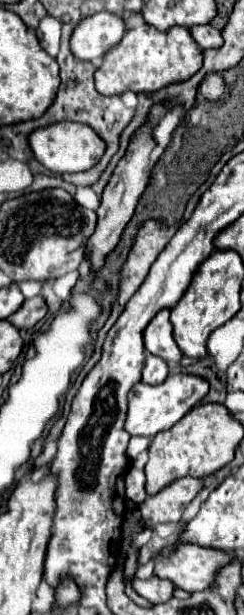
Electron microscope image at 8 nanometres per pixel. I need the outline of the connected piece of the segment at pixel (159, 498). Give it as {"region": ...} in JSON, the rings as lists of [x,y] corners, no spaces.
{"region":[[[183,477],[165,487],[165,491],[159,491],[157,495],[143,501],[139,505],[139,511],[147,527],[155,527],[157,523],[167,523],[167,521],[175,523],[181,521],[183,511],[197,497],[201,489],[203,489],[203,479]]]}

